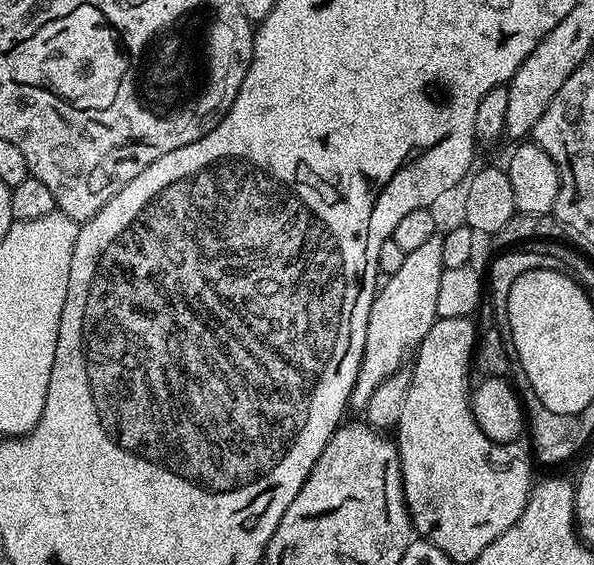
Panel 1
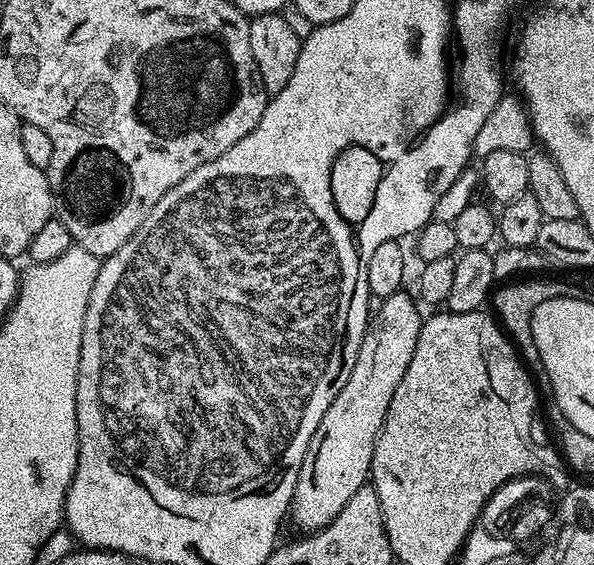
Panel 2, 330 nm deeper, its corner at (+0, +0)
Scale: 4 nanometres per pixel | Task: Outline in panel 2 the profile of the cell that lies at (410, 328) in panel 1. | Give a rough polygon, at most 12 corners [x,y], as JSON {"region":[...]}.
{"region":[[417,301],[375,305],[310,438],[290,520],[311,534],[369,483],[418,346]]}

